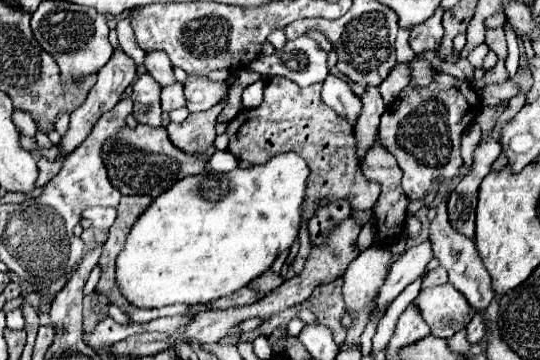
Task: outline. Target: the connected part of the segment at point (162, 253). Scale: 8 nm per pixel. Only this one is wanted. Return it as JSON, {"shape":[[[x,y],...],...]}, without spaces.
{"shape":[[[295,152],[275,154],[265,164],[235,168],[225,174],[207,172],[187,176],[157,196],[133,224],[127,244],[117,256],[117,284],[123,296],[137,308],[159,308],[167,304],[201,304],[233,294],[259,274],[267,272],[275,258],[289,250],[303,224],[309,166]]]}

